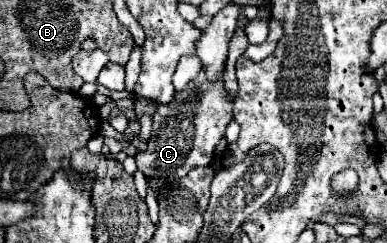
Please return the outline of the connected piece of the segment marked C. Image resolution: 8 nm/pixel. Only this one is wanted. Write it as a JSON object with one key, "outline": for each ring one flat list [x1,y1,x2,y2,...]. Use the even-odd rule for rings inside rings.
{"outline":[[200,70,184,90,174,94,170,104,158,104,148,150,136,154,138,170,148,176,154,192,158,192,164,184,186,176,192,168,208,166,230,120,232,104,228,100,228,90,224,88,224,78,218,78,218,82,206,82,206,74]]}

